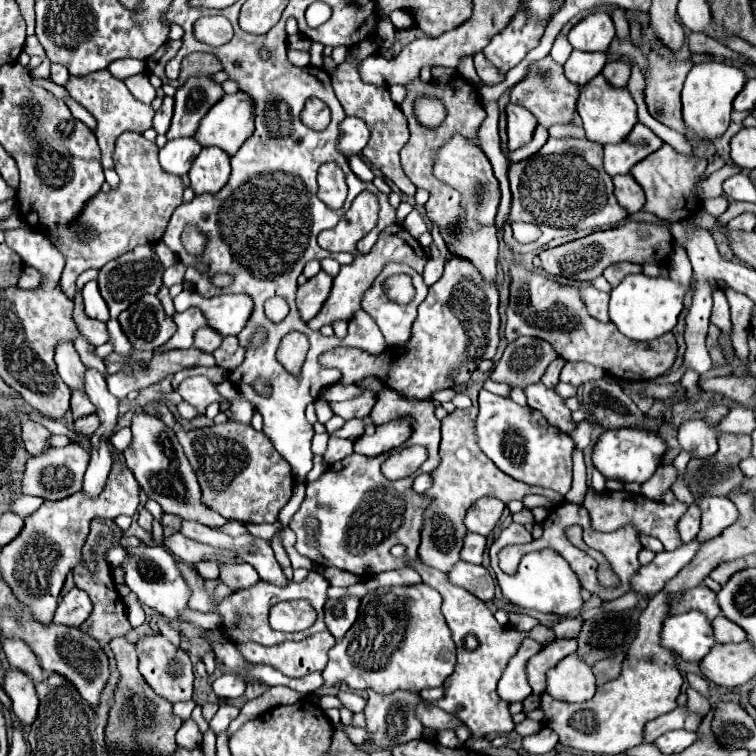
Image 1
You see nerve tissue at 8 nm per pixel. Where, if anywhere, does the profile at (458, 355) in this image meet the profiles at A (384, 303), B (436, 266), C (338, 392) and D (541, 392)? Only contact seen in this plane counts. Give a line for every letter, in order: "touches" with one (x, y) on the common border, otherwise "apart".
A: touches (413, 322)
B: touches (440, 274)
C: touches (346, 385)
D: apart

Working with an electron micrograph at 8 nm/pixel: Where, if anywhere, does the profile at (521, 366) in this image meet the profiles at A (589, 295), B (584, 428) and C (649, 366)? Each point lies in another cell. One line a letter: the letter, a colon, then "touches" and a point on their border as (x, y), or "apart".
A: apart
B: apart
C: touches (538, 338)

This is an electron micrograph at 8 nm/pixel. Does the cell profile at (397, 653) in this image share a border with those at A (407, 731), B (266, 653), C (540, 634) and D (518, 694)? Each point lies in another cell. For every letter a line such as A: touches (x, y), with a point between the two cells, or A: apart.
A: touches (392, 692)
B: touches (328, 656)
C: touches (447, 626)
D: apart

